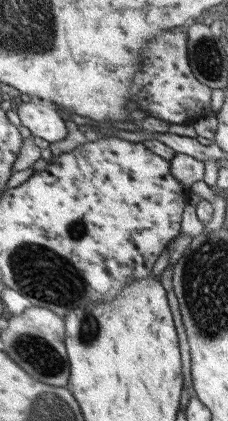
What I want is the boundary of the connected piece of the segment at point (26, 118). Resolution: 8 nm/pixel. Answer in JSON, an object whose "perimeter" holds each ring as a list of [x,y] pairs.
{"perimeter":[[[43,101],[22,102],[17,108],[22,126],[30,130],[32,137],[42,137],[49,143],[66,137],[64,119],[54,109],[44,107]]]}

